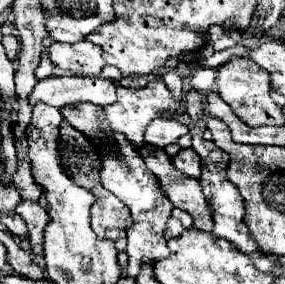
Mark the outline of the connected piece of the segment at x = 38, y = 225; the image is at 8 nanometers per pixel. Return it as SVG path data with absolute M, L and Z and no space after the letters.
M21 201L17 205L17 213L25 219L29 229L31 251L35 257L43 257L43 227L47 227L47 211L33 201Z

